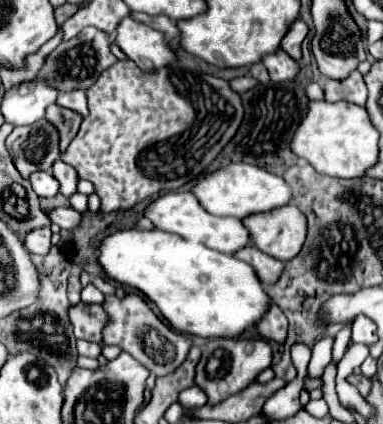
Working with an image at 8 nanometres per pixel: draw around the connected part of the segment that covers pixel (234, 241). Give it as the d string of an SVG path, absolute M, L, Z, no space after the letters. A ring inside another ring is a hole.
M169 191L161 195L159 199L155 199L153 203L145 207L145 217L161 231L177 233L183 239L201 241L209 249L215 249L227 255L233 255L235 251L243 249L243 245L249 243L249 233L237 217L217 217L217 215L207 213L189 191Z

